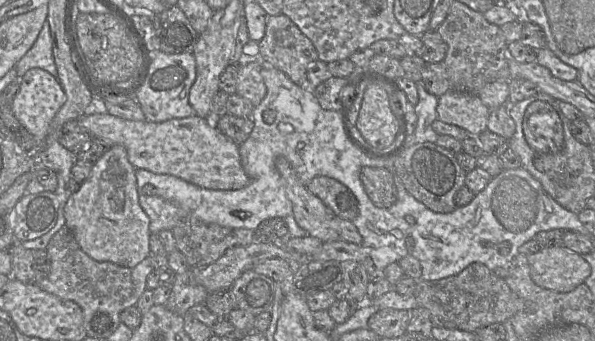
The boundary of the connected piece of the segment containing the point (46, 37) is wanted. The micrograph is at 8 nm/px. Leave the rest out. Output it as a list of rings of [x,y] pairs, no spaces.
[[[46,21],[31,49],[16,64],[17,77],[22,78],[30,69],[41,68],[58,79],[58,72],[53,58],[50,25]]]

